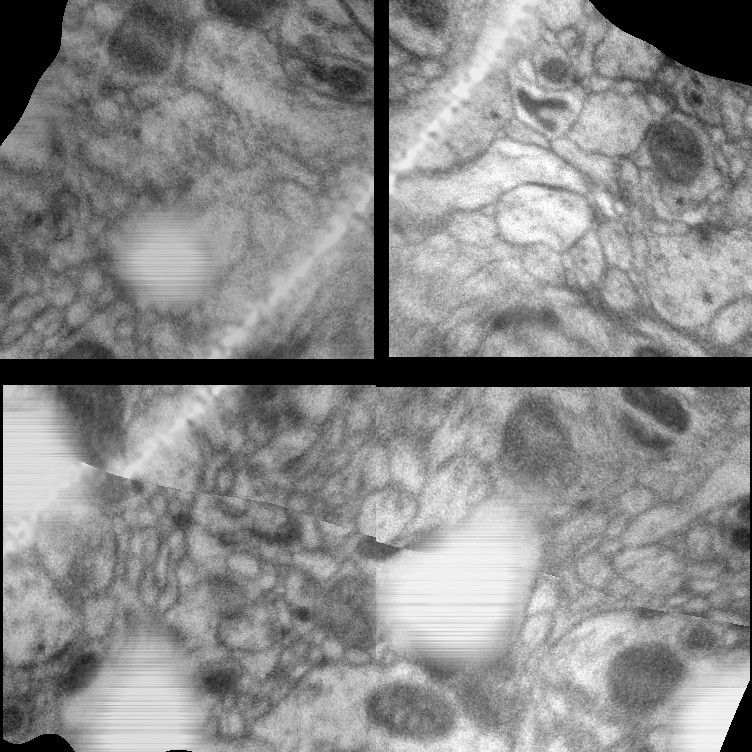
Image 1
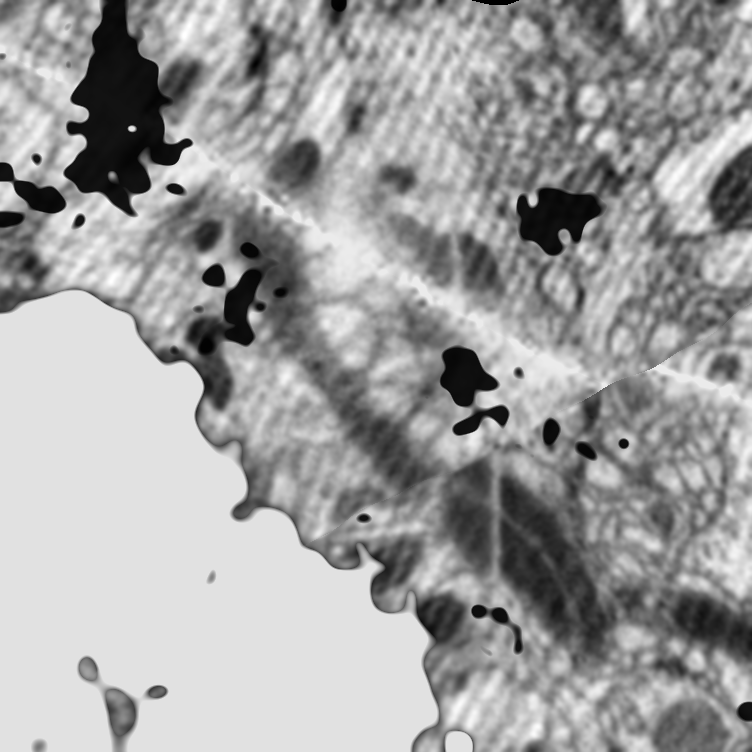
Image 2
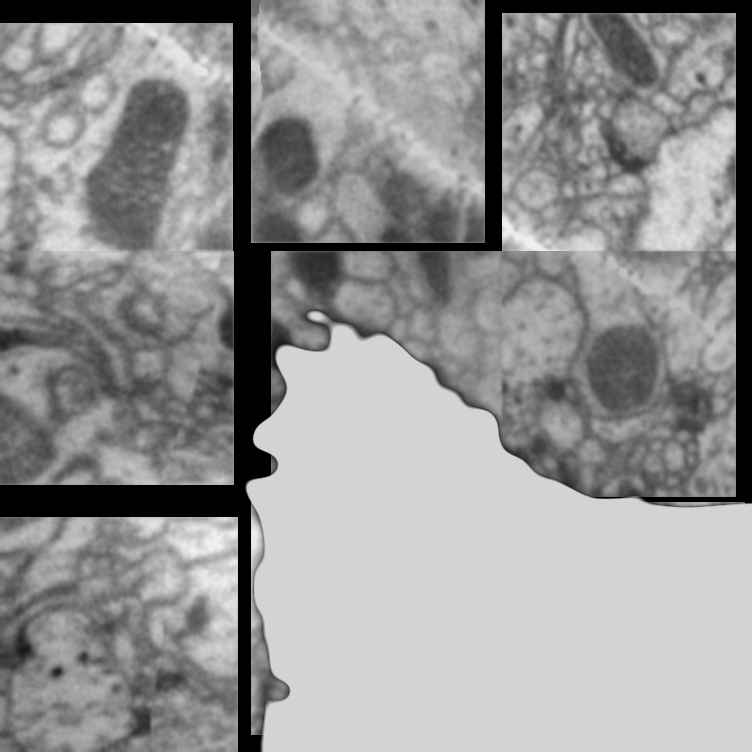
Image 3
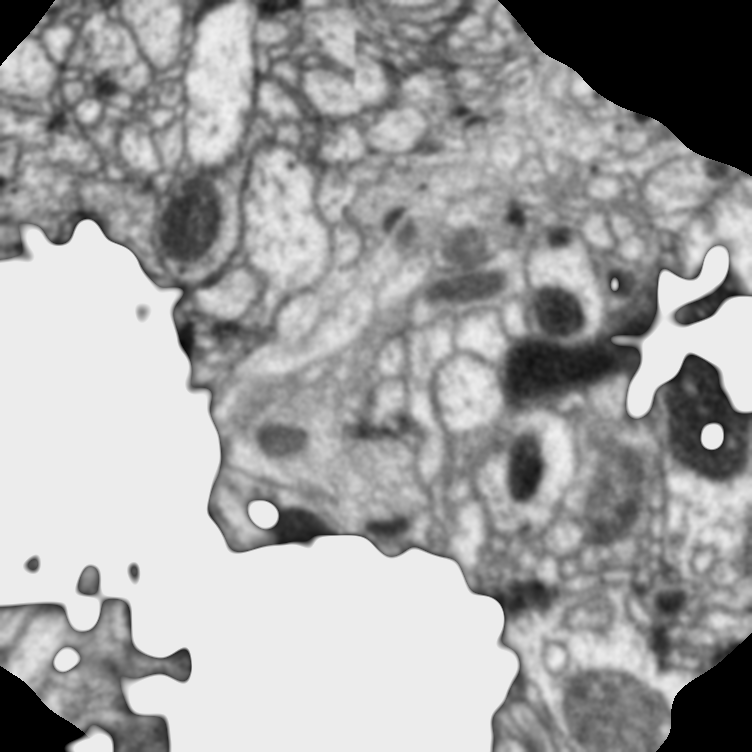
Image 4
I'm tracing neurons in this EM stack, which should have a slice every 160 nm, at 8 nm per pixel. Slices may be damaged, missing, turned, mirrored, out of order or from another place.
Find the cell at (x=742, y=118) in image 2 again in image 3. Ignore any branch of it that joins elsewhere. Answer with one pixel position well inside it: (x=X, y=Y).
(x=710, y=176)

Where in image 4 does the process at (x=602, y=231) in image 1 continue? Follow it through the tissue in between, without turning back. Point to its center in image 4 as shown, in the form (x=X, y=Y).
(x=327, y=91)

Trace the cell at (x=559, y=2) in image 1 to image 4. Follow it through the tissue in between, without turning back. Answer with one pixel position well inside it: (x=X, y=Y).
(x=21, y=67)

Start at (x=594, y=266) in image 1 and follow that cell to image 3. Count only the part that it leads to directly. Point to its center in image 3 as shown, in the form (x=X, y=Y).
(x=590, y=245)

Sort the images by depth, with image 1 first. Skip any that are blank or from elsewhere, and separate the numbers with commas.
1, 4, 3, 2

